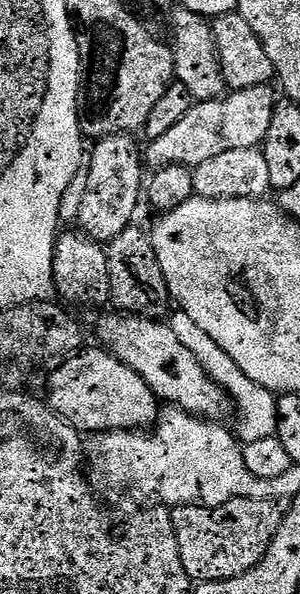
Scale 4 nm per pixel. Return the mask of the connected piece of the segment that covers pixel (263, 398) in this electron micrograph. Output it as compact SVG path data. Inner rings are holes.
M181 311L175 312L169 318L168 324L170 330L176 335L176 339L180 339L180 343L184 343L184 347L188 347L192 355L196 355L196 359L205 367L206 374L226 390L236 410L236 417L238 413L236 436L239 442L256 443L256 439L275 436L278 431L278 397L264 387L260 387L260 383L248 379L248 375L244 375L240 367L236 367L232 355L228 355L228 351L224 351L224 347L220 347L220 343L216 343L216 339L208 335L208 331L198 326L196 319L192 319L192 315Z

